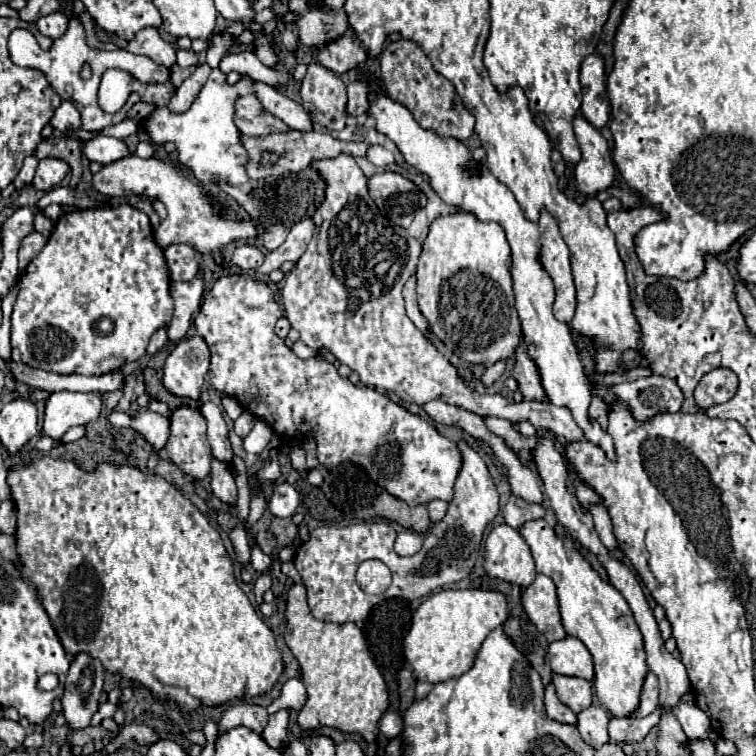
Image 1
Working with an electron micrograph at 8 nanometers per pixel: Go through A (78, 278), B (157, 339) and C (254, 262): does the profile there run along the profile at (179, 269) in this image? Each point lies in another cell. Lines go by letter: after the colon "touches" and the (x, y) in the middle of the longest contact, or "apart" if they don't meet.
A: touches (167, 266)
B: apart
C: apart

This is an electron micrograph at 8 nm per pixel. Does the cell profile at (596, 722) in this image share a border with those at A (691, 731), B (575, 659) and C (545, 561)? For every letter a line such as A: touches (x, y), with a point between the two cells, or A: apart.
A: apart
B: apart
C: touches (606, 710)

